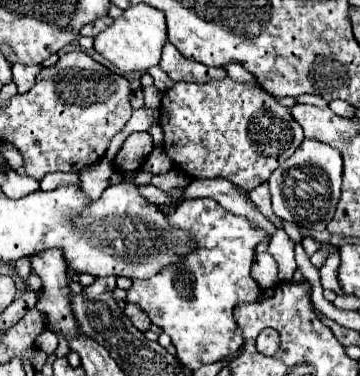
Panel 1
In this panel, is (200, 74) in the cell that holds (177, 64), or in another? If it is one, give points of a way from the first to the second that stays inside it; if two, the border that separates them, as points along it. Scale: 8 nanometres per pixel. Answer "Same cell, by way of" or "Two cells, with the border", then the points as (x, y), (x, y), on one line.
Same cell, by way of (196, 69)

